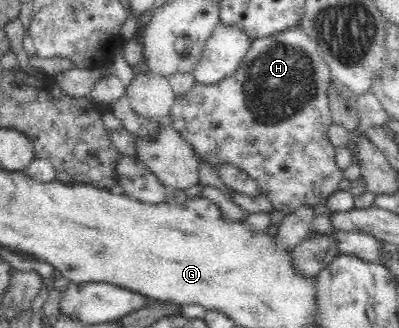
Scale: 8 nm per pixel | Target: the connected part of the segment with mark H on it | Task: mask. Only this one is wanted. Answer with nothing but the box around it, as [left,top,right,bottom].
[168,23,342,215]

